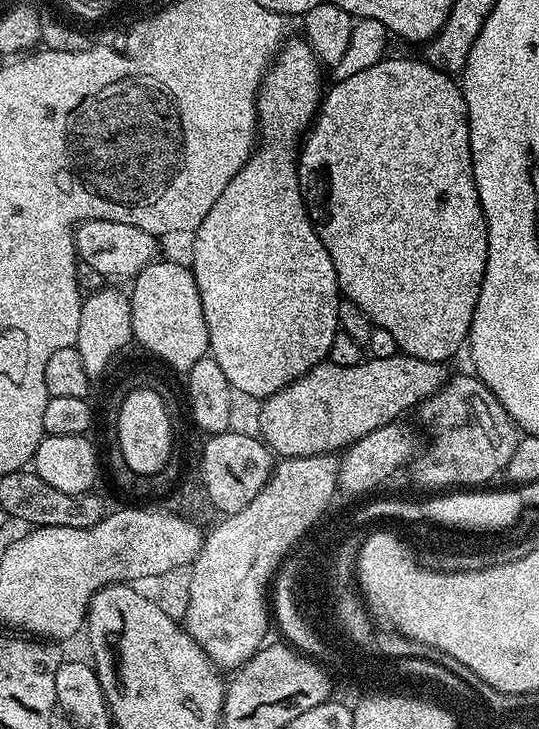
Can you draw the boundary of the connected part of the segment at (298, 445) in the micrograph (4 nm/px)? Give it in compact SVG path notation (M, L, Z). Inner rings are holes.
M397 354L390 358L364 358L354 366L338 366L331 362L316 364L305 376L287 384L263 401L260 408L260 432L265 444L277 457L322 456L336 454L358 438L382 426L399 421L403 412L415 409L440 391L450 379L441 362L426 362L422 358Z

